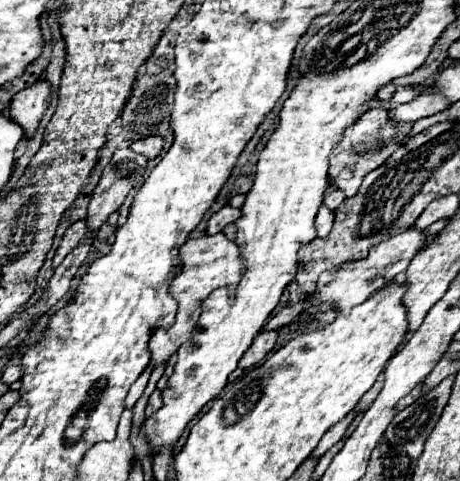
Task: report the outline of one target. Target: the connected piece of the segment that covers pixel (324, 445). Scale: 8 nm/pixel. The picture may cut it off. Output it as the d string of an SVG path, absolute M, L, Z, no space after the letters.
M351 411L349 415L345 415L345 419L341 419L337 425L333 425L333 427L323 435L323 439L319 441L319 445L315 447L315 453L311 453L311 455L315 455L315 459L319 459L325 451L329 451L329 449L343 437L343 433L345 433L345 429L349 427L349 423L353 421L353 417L355 417L355 411Z

